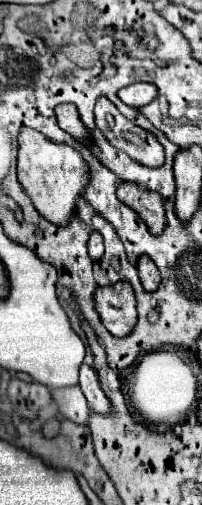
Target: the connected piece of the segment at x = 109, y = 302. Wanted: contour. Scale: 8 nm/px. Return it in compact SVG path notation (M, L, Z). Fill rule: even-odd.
M117 282L95 290L95 302L105 328L113 336L127 336L137 324L137 302L129 282Z

